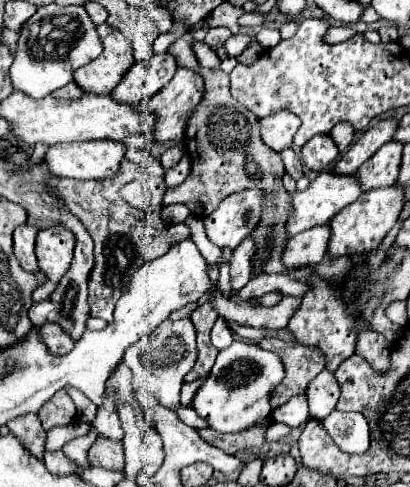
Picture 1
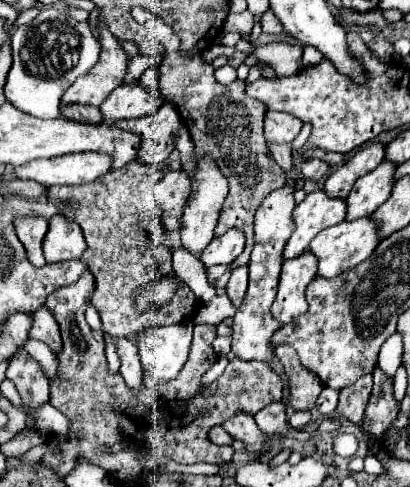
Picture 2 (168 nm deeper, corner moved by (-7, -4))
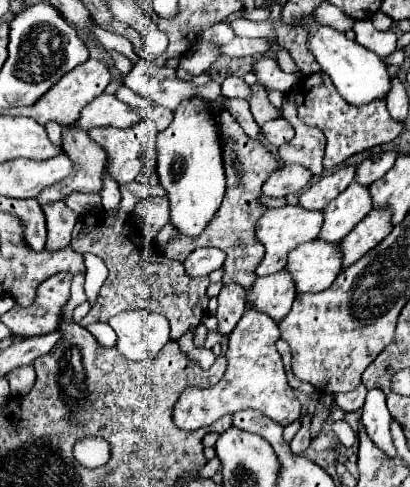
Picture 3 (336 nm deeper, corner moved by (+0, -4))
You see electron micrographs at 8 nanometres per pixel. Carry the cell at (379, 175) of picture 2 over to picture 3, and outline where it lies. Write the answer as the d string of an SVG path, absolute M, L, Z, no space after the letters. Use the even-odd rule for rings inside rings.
M357 182L349 184L349 188L337 196L325 210L323 210L323 226L319 240L325 242L341 242L367 214L371 212L371 194L367 186Z

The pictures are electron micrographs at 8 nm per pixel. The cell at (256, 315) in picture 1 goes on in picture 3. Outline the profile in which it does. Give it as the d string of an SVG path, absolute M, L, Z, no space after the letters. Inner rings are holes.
M281 270L271 276L257 278L247 292L245 304L247 308L255 308L257 312L271 316L275 322L281 322L281 318L285 318L285 314L291 310L295 294L297 292L289 272Z

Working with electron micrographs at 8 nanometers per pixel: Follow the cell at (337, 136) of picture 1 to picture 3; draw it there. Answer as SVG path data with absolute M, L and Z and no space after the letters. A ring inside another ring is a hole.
M285 96L283 100L283 118L289 120L295 128L295 138L279 148L279 156L285 164L303 164L313 174L323 172L323 152L325 152L325 136L321 130L303 124L297 118L295 104Z

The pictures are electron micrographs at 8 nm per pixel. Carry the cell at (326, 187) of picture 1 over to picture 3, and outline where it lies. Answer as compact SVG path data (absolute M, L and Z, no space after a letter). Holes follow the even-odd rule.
M285 206L285 208L269 208L257 222L257 240L265 246L265 256L261 260L261 264L257 266L255 274L257 276L269 276L275 274L279 270L285 268L287 262L287 254L309 240L315 240L319 230L323 226L323 212L319 210L303 210L301 206Z

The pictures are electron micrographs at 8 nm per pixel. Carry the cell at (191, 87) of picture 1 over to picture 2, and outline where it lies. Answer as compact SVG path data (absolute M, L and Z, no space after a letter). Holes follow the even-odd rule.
M164 102L151 115L116 122L122 130L136 132L142 138L138 160L144 164L162 164L176 148L176 132L182 128L180 114L172 102Z

